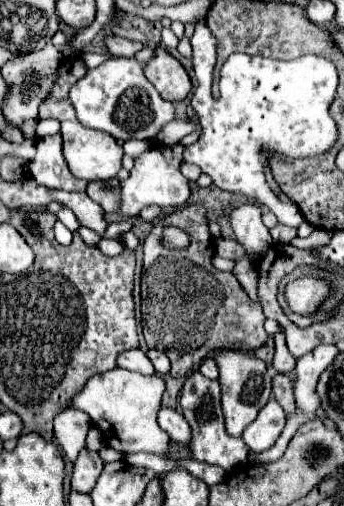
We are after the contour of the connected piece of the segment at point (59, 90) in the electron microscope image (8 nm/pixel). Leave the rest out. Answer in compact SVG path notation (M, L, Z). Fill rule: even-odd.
M69 58L61 64L59 68L59 80L53 84L49 98L41 104L39 108L39 118L57 118L61 122L61 136L63 136L63 156L67 160L67 166L71 170L73 176L83 178L87 182L91 180L99 180L99 182L107 182L111 178L117 176L117 172L121 170L121 158L123 158L123 148L115 142L113 136L99 132L99 130L91 130L81 126L81 122L77 122L75 110L71 106L71 102L67 100L69 88L83 78L87 72L87 68L83 66L83 62L79 58Z

